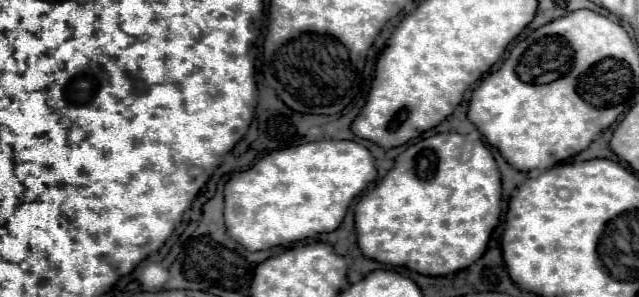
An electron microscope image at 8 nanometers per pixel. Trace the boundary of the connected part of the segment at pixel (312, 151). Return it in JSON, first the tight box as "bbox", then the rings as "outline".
{"bbox":[223,140,377,252],"outline":[[[319,140],[301,146],[269,152],[249,170],[231,176],[223,188],[225,194],[225,228],[227,234],[249,252],[267,250],[281,244],[299,242],[321,232],[333,232],[345,218],[349,204],[377,178],[371,152],[353,140]]]}

